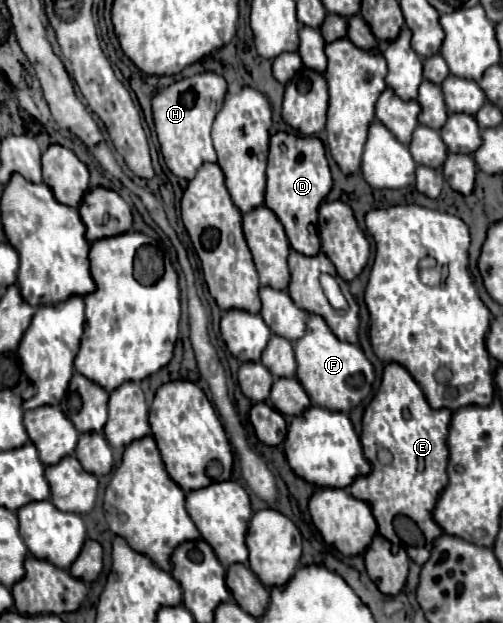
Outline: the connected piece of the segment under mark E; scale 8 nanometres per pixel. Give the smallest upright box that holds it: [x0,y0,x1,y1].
[350,363,452,565]

